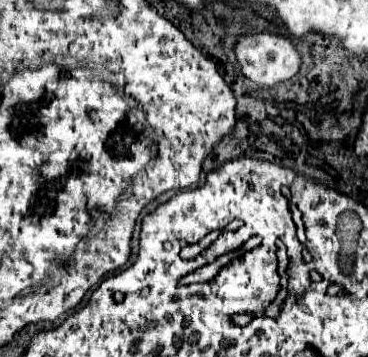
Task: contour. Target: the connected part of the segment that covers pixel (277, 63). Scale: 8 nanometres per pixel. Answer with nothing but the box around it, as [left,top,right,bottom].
[233,33,301,87]

